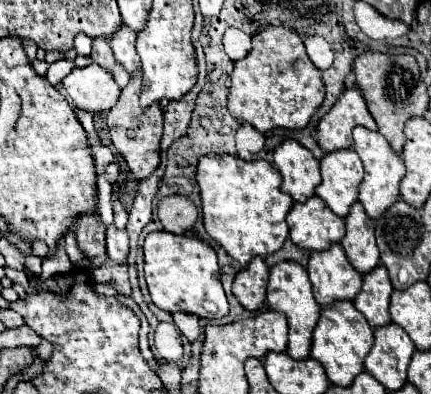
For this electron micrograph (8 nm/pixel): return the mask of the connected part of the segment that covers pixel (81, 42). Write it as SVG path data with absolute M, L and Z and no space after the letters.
M79 33L74 39L74 49L78 55L89 56L92 49L92 39L84 33Z

